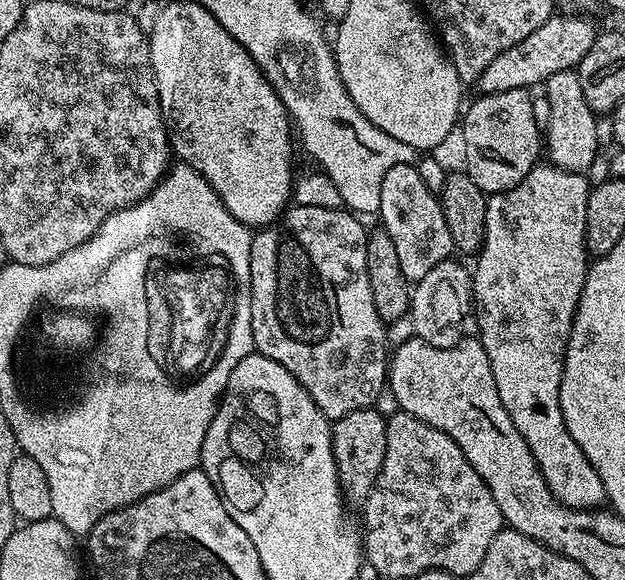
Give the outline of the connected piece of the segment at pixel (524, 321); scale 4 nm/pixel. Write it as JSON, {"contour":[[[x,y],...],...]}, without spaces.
{"contour":[[[538,164],[513,190],[491,195],[486,208],[484,247],[475,259],[476,270],[474,268],[471,275],[476,322],[480,325],[478,337],[482,348],[486,348],[490,372],[494,372],[498,400],[502,400],[506,412],[510,412],[510,420],[514,420],[514,428],[518,428],[522,440],[526,440],[550,492],[563,506],[573,506],[576,510],[595,510],[606,502],[602,480],[598,472],[594,472],[594,464],[586,460],[586,452],[582,452],[582,448],[574,444],[574,436],[566,432],[560,403],[564,357],[590,265],[584,239],[589,189],[590,183],[583,173]]]}

